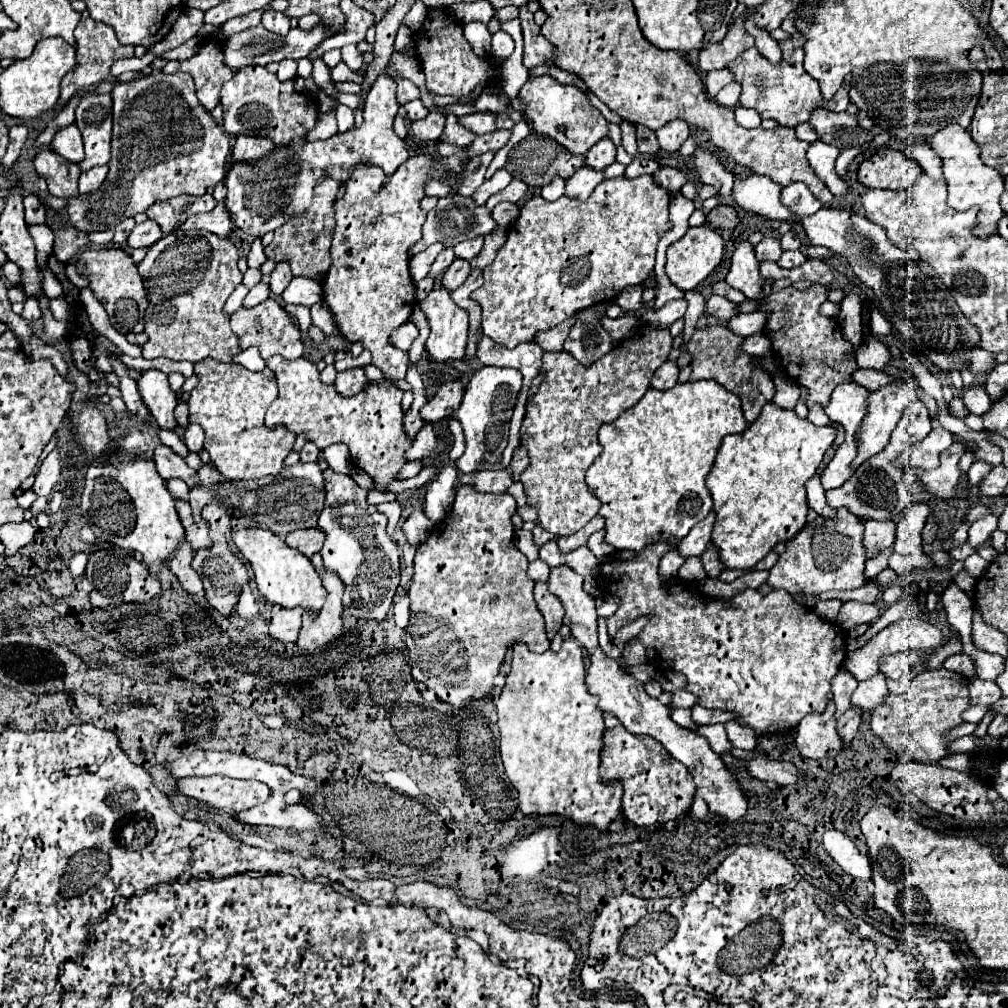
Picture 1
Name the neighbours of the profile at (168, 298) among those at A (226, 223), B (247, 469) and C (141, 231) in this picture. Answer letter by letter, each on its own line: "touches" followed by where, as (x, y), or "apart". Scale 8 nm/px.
A: touches (219, 235)
B: touches (214, 359)
C: touches (156, 241)

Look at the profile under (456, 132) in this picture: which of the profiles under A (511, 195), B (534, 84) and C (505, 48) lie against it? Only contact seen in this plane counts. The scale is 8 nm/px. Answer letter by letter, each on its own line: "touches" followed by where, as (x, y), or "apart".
A: apart
B: apart
C: apart

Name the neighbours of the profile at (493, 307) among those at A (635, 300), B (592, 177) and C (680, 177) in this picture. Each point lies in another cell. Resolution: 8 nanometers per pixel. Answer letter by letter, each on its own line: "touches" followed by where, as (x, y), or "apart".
A: touches (627, 287)
B: touches (587, 197)
C: touches (660, 184)

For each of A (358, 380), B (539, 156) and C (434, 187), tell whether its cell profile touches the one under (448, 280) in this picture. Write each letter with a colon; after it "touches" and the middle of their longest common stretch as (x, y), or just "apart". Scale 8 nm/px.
A: apart
B: apart
C: apart

